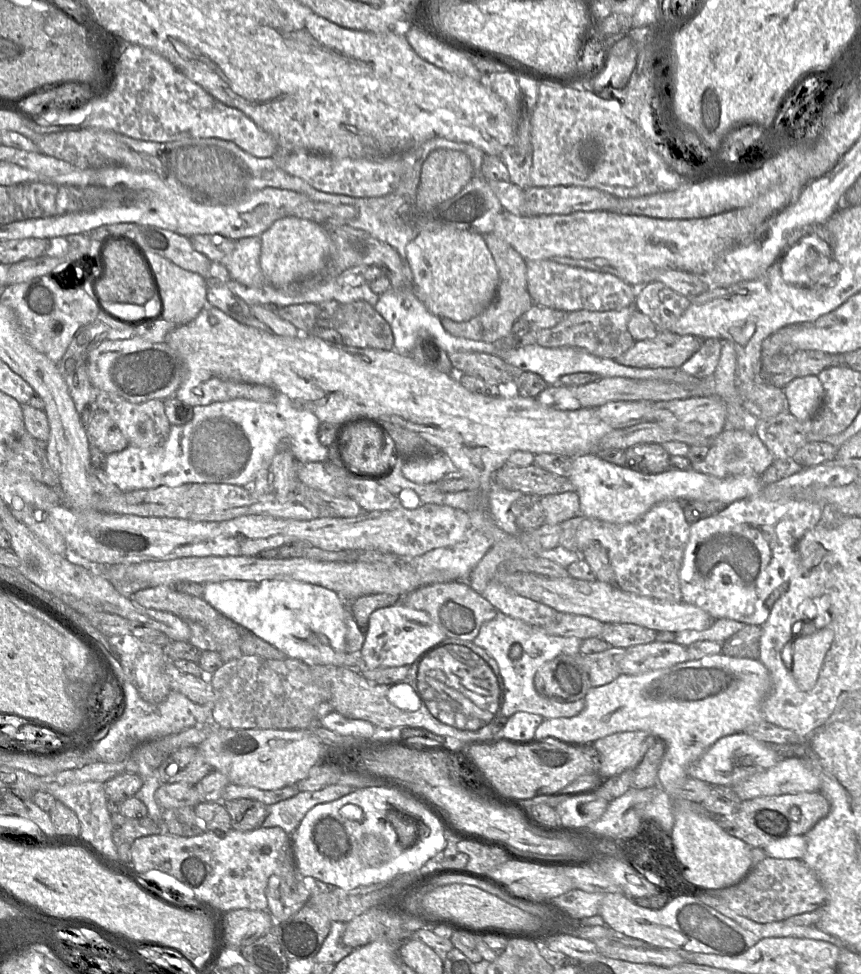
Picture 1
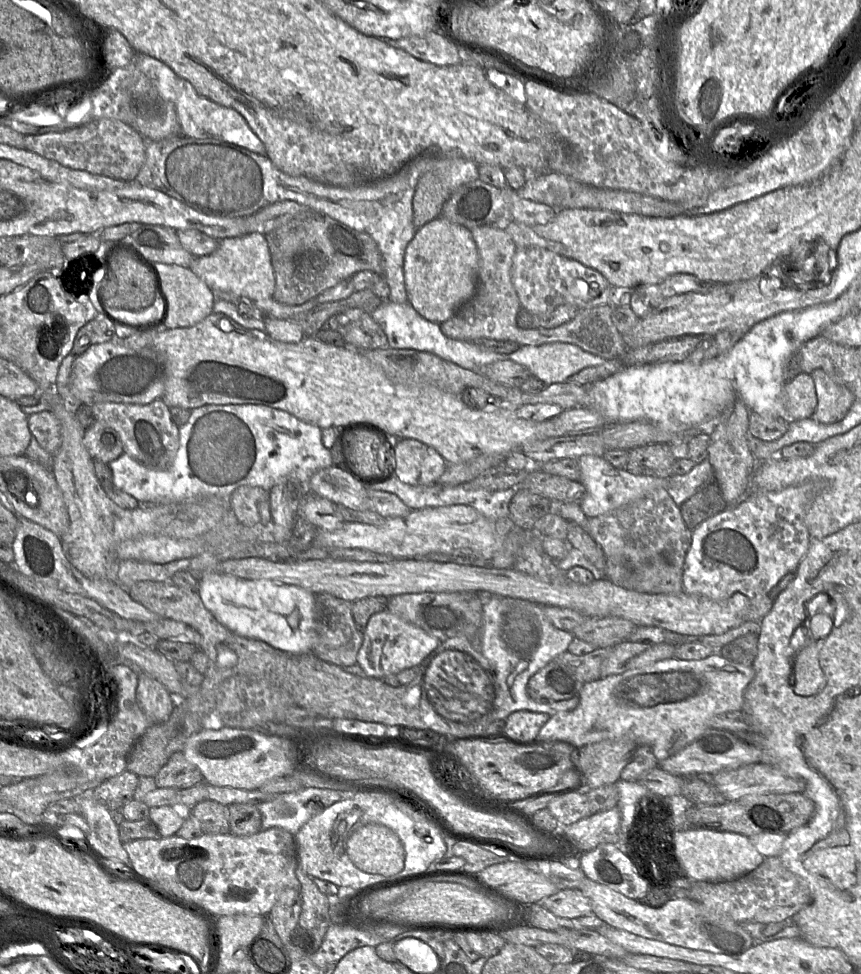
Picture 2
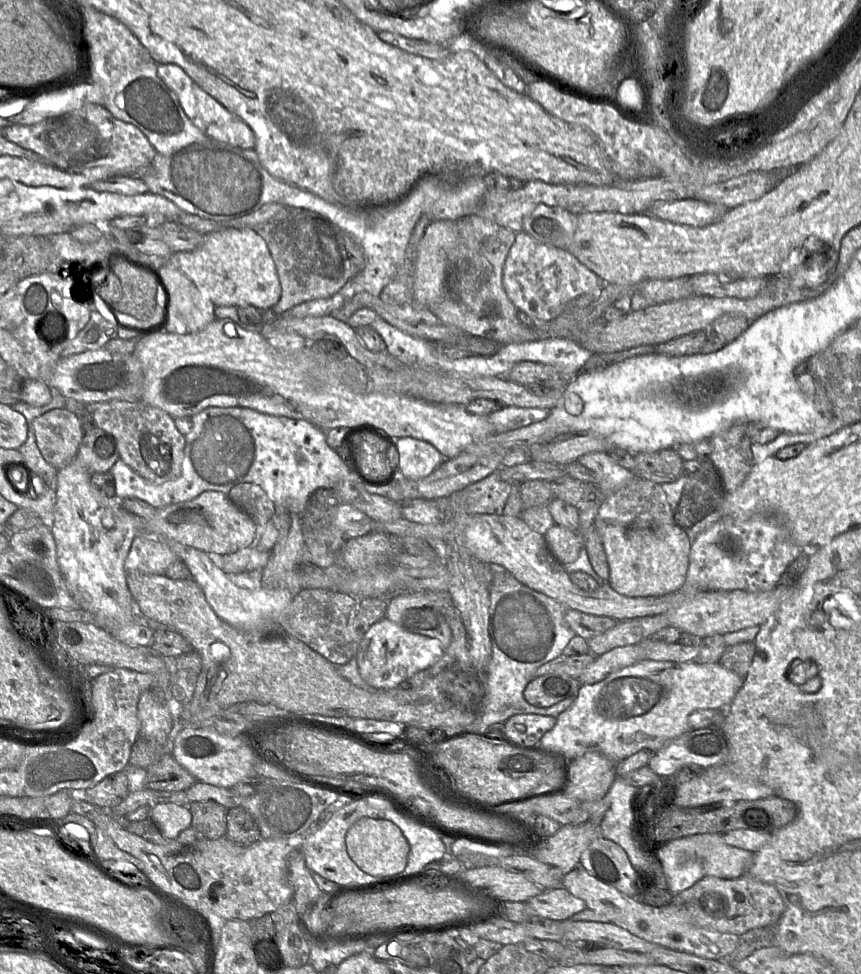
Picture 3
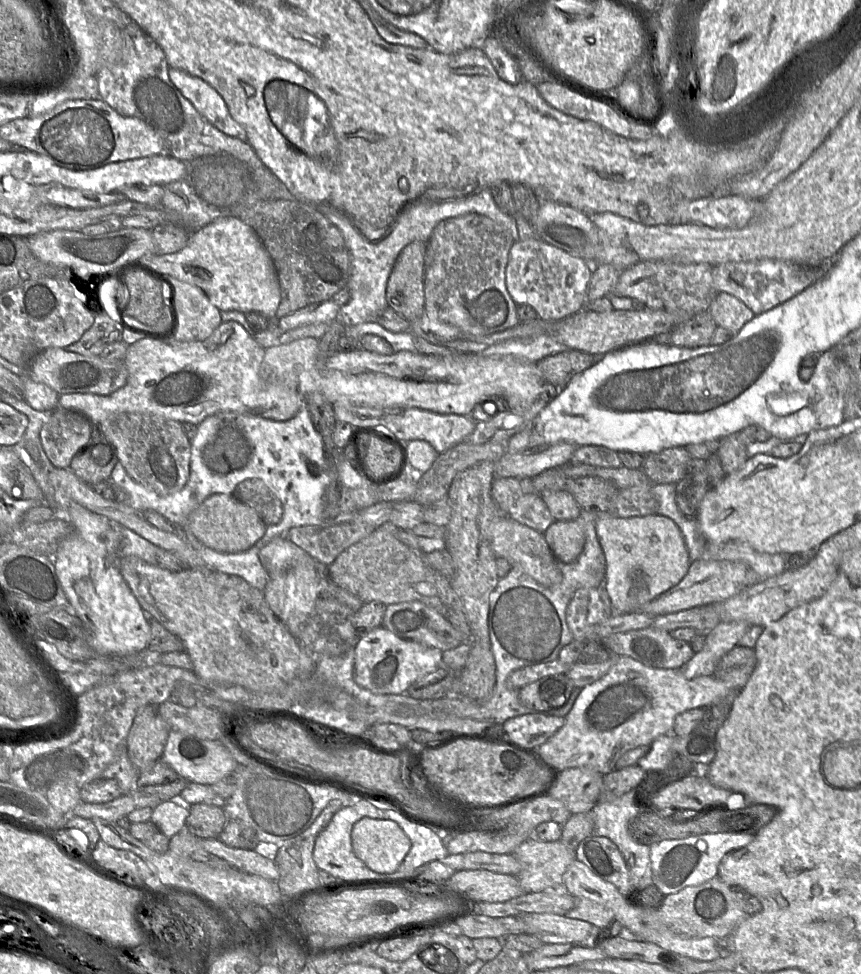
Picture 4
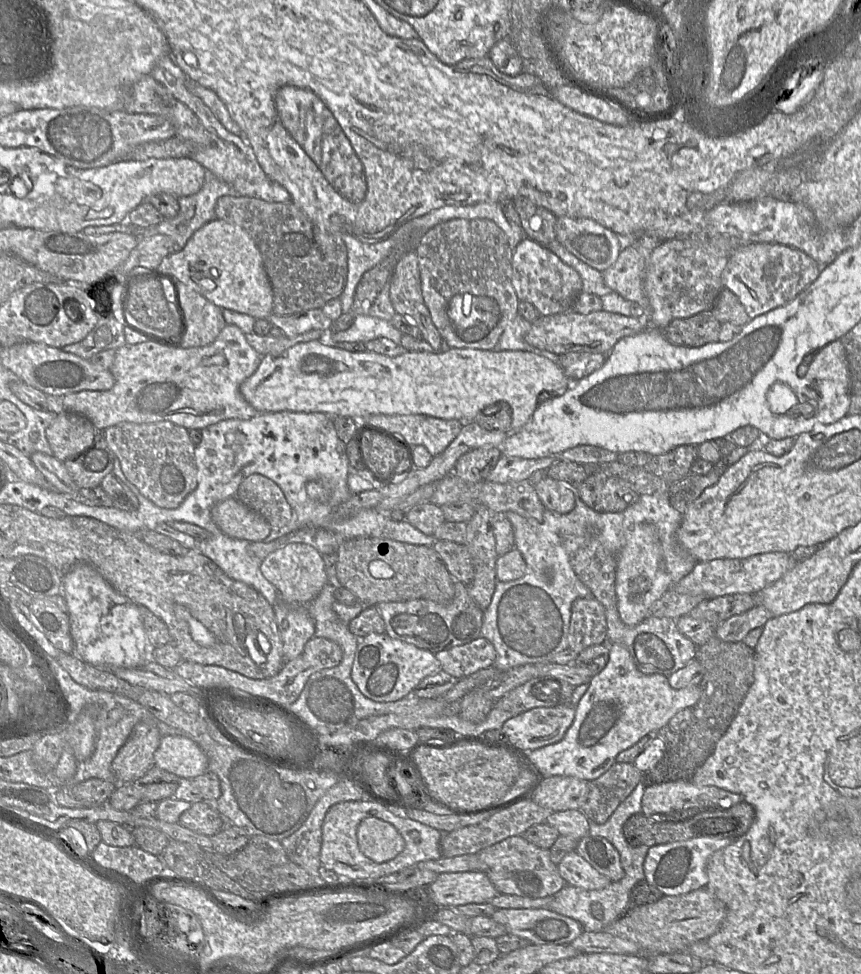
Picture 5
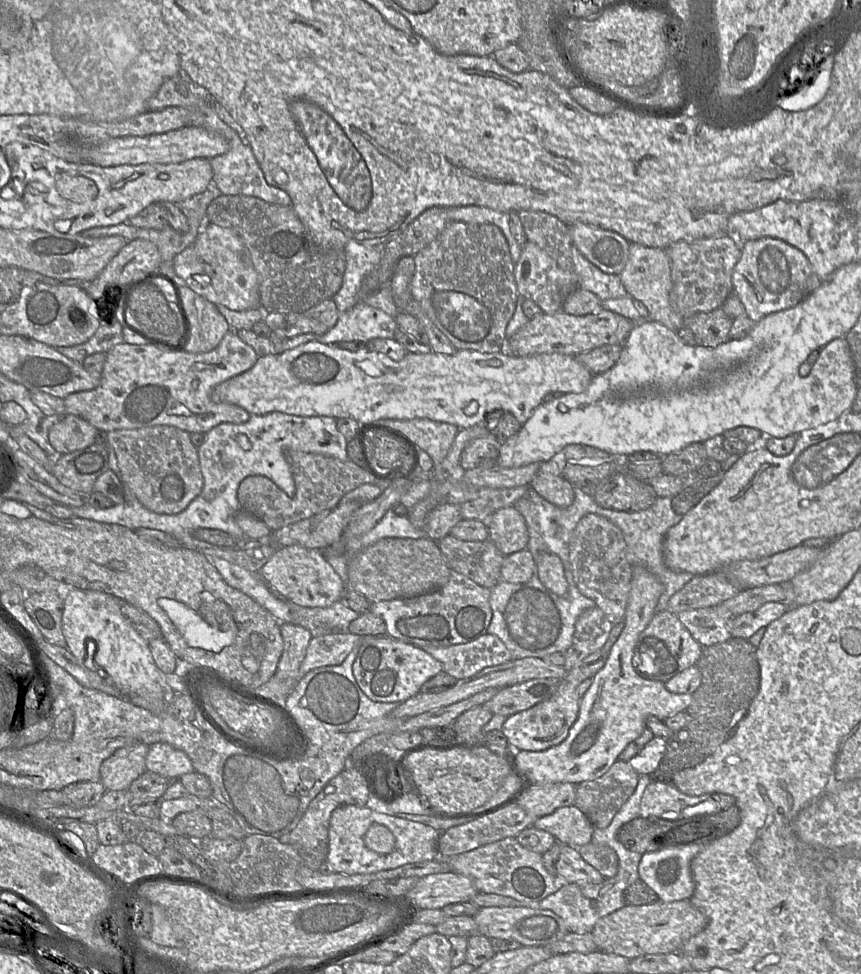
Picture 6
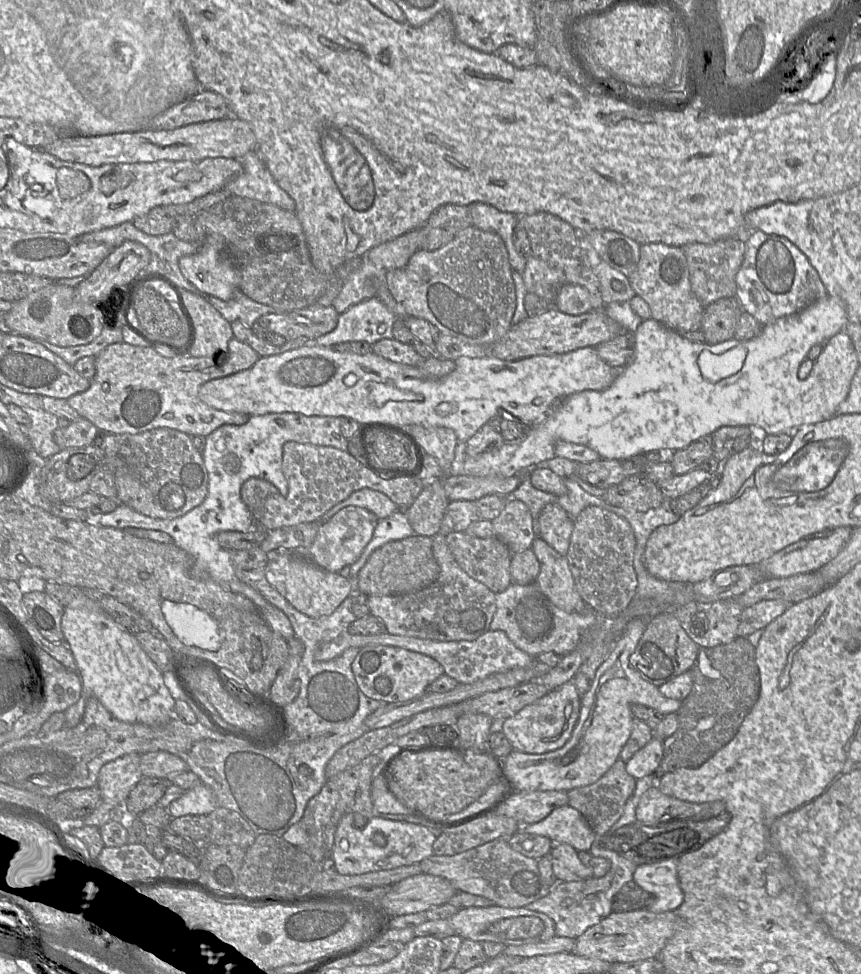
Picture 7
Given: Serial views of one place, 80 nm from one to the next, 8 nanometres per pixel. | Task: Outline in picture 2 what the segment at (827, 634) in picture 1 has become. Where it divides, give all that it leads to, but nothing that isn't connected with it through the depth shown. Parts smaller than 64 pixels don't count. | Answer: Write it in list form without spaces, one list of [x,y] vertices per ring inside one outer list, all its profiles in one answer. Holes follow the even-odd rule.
[[[815,640],[796,655],[790,683],[797,695],[812,696],[825,687],[826,678],[820,666],[819,653],[819,643]]]

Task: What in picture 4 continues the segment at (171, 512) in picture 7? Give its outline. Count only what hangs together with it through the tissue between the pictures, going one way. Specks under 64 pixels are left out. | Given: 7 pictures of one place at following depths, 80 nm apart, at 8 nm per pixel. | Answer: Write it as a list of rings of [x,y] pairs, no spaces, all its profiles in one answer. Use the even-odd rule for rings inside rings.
[[[121,412],[98,424],[117,452],[118,460],[136,482],[159,495],[181,490],[190,475],[191,441],[180,422],[152,413]]]

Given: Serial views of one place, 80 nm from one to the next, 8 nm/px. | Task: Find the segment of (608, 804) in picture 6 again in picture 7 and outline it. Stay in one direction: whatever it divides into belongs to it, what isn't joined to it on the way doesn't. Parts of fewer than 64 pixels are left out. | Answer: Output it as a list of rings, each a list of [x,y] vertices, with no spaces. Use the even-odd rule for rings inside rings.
[[[618,759],[595,783],[568,791],[568,805],[577,809],[597,836],[606,834],[620,819],[628,799],[634,793],[636,781],[626,770],[626,762]]]

